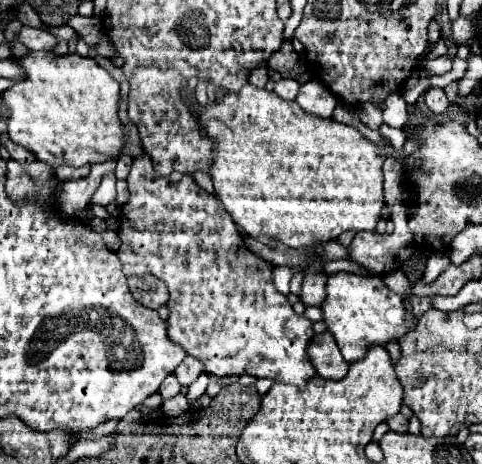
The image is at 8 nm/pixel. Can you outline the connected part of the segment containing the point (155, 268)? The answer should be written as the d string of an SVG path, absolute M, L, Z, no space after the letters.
M147 154L133 160L127 184L129 200L121 208L121 248L117 254L127 276L153 274L167 284L169 338L181 344L189 356L199 358L205 370L215 376L253 374L257 378L275 378L303 388L307 378L315 376L315 368L305 354L305 346L313 338L311 320L295 314L287 296L277 292L273 284L273 266L243 246L241 234L219 200L199 188L189 174L159 176Z

